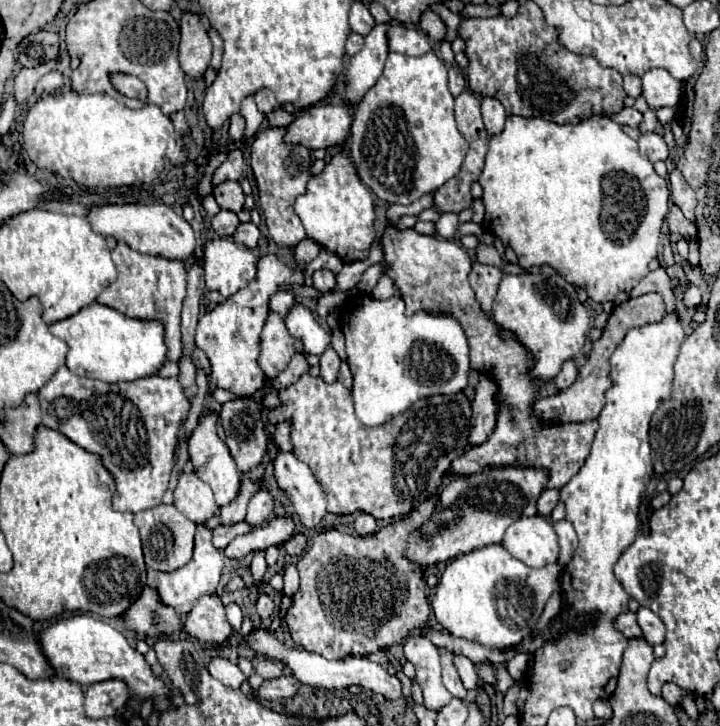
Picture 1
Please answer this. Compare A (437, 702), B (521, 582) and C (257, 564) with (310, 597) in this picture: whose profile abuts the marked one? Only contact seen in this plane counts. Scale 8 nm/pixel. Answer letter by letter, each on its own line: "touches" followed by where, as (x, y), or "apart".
A: touches (408, 636)
B: touches (430, 606)
C: apart

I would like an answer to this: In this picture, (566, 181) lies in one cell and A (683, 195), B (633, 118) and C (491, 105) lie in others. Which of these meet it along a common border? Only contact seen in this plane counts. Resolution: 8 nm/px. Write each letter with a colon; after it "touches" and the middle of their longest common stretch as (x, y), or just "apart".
A: touches (669, 190)
B: touches (613, 120)
C: touches (502, 131)

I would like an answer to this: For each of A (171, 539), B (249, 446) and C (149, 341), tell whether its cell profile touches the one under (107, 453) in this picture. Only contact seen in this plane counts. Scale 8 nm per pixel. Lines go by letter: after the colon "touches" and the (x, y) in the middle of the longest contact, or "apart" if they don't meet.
A: touches (149, 508)
B: apart
C: touches (101, 380)

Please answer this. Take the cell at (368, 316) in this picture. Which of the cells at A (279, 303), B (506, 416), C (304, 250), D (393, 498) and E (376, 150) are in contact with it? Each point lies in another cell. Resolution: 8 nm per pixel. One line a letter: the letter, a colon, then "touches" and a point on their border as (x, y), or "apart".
A: apart
B: touches (440, 315)
C: apart
D: touches (398, 413)
E: apart

